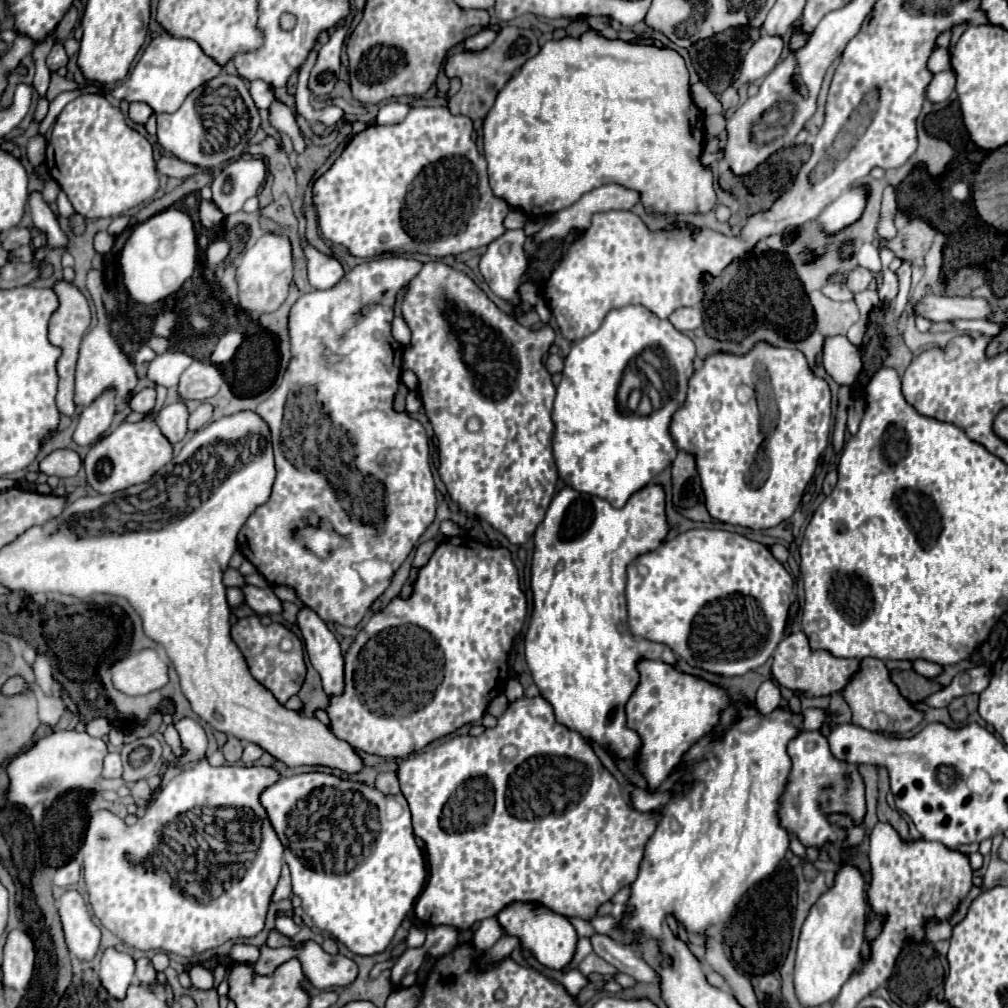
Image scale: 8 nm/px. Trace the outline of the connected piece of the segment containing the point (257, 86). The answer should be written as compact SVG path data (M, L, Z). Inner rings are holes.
M259 79L250 82L249 91L256 107L259 110L269 109L275 98L273 89Z

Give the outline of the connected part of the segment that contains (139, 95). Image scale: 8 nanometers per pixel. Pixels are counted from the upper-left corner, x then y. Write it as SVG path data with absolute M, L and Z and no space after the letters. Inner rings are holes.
M158 35L144 49L132 75L118 87L110 89L110 95L128 103L148 103L154 113L174 113L184 103L190 91L214 79L216 75L220 75L220 71L222 69L210 57L204 55L196 41L176 39L172 35Z

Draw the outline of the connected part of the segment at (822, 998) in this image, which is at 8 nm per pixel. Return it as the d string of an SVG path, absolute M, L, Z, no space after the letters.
M842 863L834 875L834 885L828 887L828 891L820 895L818 903L810 909L800 931L794 971L796 995L804 1005L824 1005L834 1001L842 985L854 973L866 927L864 887L866 881L860 869L852 863Z

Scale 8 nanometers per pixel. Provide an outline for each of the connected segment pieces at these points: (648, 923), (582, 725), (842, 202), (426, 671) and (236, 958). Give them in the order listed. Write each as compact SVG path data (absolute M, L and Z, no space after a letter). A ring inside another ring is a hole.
M746 705L726 709L720 717L720 725L686 753L682 765L690 767L682 781L696 783L688 795L676 795L676 799L662 809L664 819L660 821L654 837L648 841L638 879L632 883L632 897L628 899L628 905L634 907L636 915L626 921L626 929L640 929L648 937L660 937L664 917L674 915L686 931L700 935L710 925L728 921L742 895L754 883L772 875L776 865L784 859L790 845L790 835L786 835L786 829L778 823L778 803L782 803L782 791L786 791L786 779L790 777L790 757L786 753L786 745L798 735L802 715L794 715L778 707L764 717L764 731L734 731L734 717L744 713L756 715L758 711ZM714 735L722 735L724 739L712 741Z
M648 483L646 487L642 487L642 491L636 491L628 503L622 509L612 507L606 499L598 499L594 495L582 495L580 491L574 491L572 487L564 487L562 491L556 493L556 497L552 499L546 519L538 525L538 529L534 532L534 554L532 557L532 579L530 579L530 587L532 587L532 614L530 617L530 625L526 631L526 663L532 671L532 679L540 689L540 695L552 705L554 715L558 719L558 723L566 725L568 729L578 731L582 737L586 739L594 739L598 745L608 747L612 753L616 753L622 759L632 759L636 755L636 749L640 747L640 737L638 733L630 731L626 725L626 715L624 715L624 705L628 701L628 697L632 695L634 687L638 685L638 671L636 671L636 661L646 657L646 659L660 659L666 663L676 663L674 653L670 651L670 647L666 647L664 643L654 643L650 639L634 639L634 635L630 635L630 627L626 627L626 567L638 557L644 555L646 551L654 551L660 547L660 543L664 541L664 537L668 535L668 519L666 519L666 493L664 487L658 483Z
M850 187L820 213L820 223L830 233L838 231L854 223L862 215L864 205L866 205L866 187Z
M448 537L448 539L444 539L436 547L436 551L428 559L428 563L418 569L416 581L412 583L410 599L402 599L398 595L380 613L374 613L370 617L370 621L358 631L356 639L352 641L350 649L346 651L346 655L344 655L344 675L346 675L344 693L342 695L334 695L334 699L328 699L328 707L326 707L326 713L330 717L330 725L328 725L330 731L338 739L348 741L358 751L374 753L374 755L380 755L384 759L406 759L414 751L420 751L428 743L454 733L462 725L480 721L484 717L484 711L486 711L488 703L496 695L500 695L504 691L504 687L506 687L506 681L508 681L508 677L506 677L508 651L512 649L514 637L522 631L522 625L524 625L524 619L526 619L526 611L528 611L526 597L520 591L518 571L516 571L512 559L510 559L510 551L508 549L504 549L504 547L500 547L500 549L486 547L486 545L482 545L482 543L478 543L478 541L470 539L470 537ZM402 625L416 625L420 629L398 629Z
M236 941L234 947L232 947L230 957L232 957L234 963L240 963L240 961L244 961L244 963L252 963L252 961L258 959L258 951L260 951L260 949L254 947L254 945L246 945L246 943Z

